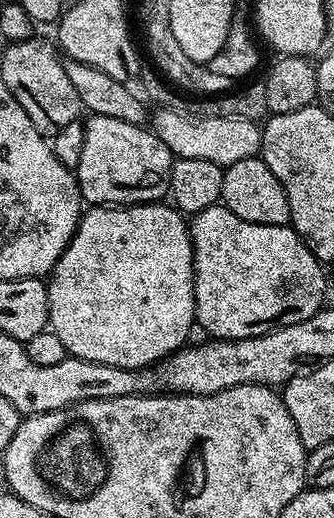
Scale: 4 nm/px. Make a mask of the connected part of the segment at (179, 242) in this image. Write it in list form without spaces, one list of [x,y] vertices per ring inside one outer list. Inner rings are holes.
[[[147,201],[145,205],[96,205],[87,208],[78,218],[78,226],[68,247],[60,255],[54,270],[48,274],[46,290],[50,304],[49,328],[60,339],[60,343],[64,343],[69,356],[121,369],[145,370],[147,367],[157,366],[163,359],[178,352],[187,344],[188,327],[196,320],[194,316],[194,248],[187,218],[173,204],[157,201]]]

